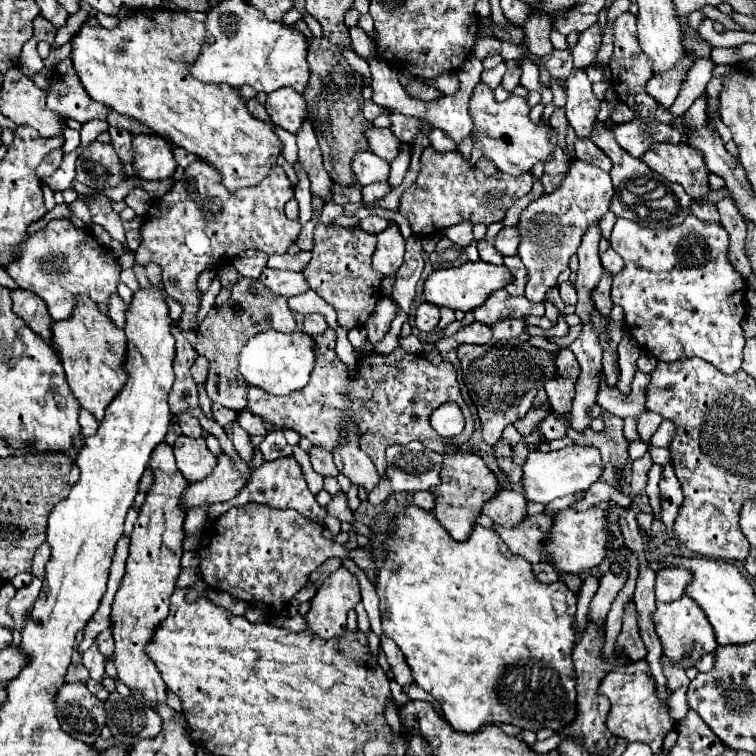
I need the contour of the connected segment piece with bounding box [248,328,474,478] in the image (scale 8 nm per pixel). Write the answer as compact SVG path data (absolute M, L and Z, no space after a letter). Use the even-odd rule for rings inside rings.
M328 328L324 334L314 336L316 340L316 366L310 384L288 396L272 396L260 388L248 390L248 410L260 418L272 422L276 428L292 428L300 436L306 436L314 446L328 452L336 450L346 442L344 430L352 422L358 426L360 448L372 458L378 474L386 478L386 448L392 444L408 444L420 440L426 448L444 454L448 446L462 446L474 434L474 418L468 404L462 398L456 370L450 362L438 366L430 364L424 356L404 352L396 348L390 354L364 354L358 360L358 370L352 372L336 356L336 332ZM444 402L456 402L464 416L466 428L456 438L442 438L430 426L430 414Z

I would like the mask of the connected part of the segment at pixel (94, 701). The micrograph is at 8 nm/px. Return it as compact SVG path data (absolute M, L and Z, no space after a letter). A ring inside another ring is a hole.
M82 682L60 686L60 694L56 694L56 716L66 734L86 744L94 744L106 724L104 702Z

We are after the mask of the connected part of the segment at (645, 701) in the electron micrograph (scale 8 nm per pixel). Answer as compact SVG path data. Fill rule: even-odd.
M640 660L604 676L600 692L608 696L612 710L608 716L608 728L616 738L626 738L630 742L644 742L654 754L660 754L666 734L674 728L668 704L664 704L656 694L656 680L648 670L648 662Z

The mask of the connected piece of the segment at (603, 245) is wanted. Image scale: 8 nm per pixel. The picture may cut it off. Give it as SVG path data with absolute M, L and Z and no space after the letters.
M606 238L600 240L600 260L602 260L602 266L608 274L618 274L624 268L622 258L612 250L612 246Z

